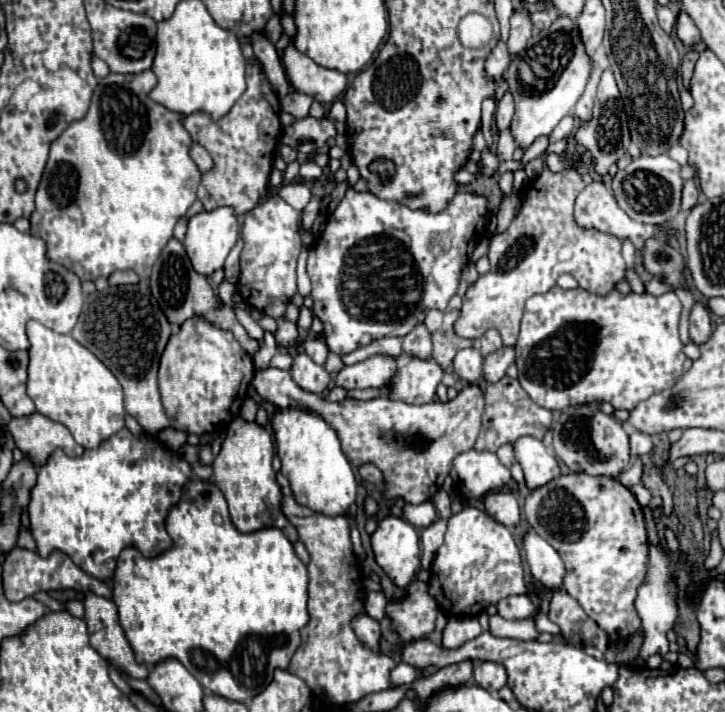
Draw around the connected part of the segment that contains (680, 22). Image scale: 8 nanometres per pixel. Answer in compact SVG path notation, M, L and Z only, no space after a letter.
M685 12L679 14L675 30L677 30L677 36L681 38L683 44L695 44L695 42L699 42L699 36L695 34L695 28L693 28L693 20Z

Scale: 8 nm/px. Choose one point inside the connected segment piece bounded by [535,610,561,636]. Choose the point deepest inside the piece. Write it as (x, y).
(544, 624)

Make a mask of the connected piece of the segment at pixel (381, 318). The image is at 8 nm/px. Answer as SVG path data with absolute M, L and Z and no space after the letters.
M353 188L347 190L345 198L339 202L339 206L329 214L327 218L327 224L325 224L325 230L323 234L313 242L311 250L309 250L309 258L307 258L307 274L311 278L311 298L313 298L313 312L317 314L317 318L323 322L323 338L329 346L331 352L335 354L347 354L347 352L353 352L357 350L359 346L365 346L377 338L383 338L383 336L405 336L409 334L419 322L425 320L425 314L427 310L431 308L439 308L439 310L445 310L451 296L457 292L457 286L459 286L459 274L461 274L461 268L469 262L475 246L483 240L485 236L485 228L487 228L487 222L489 222L489 208L487 208L487 198L481 196L481 194L455 194L453 200L447 204L445 210L433 214L433 212L427 212L425 208L419 208L419 210L411 210L409 206L401 204L401 202L389 202L389 200L383 200L371 192L355 192Z

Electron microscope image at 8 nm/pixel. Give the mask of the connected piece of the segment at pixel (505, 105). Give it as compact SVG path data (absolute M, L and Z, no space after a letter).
M509 92L497 102L497 112L495 112L495 122L497 122L497 130L503 132L509 128L511 118L513 118L513 98L509 98Z

